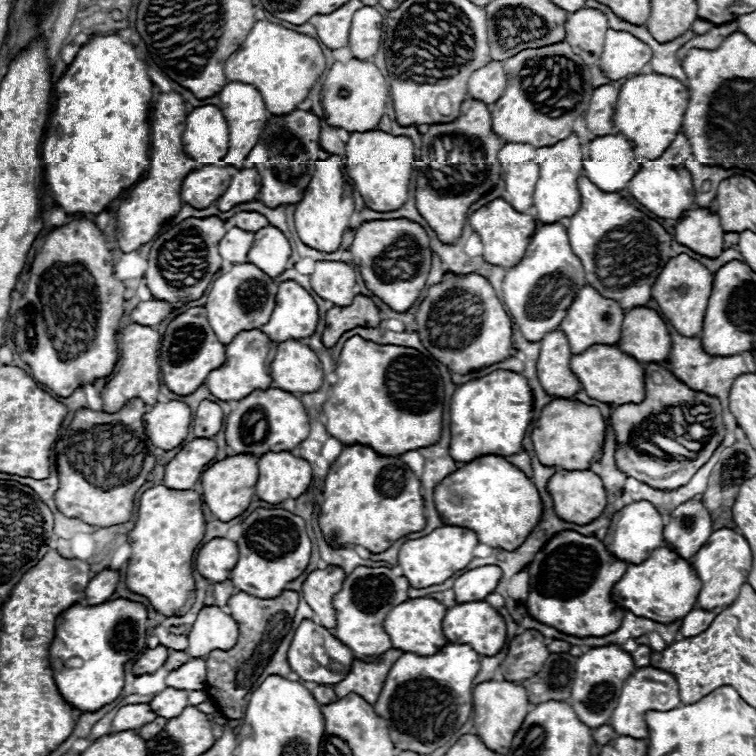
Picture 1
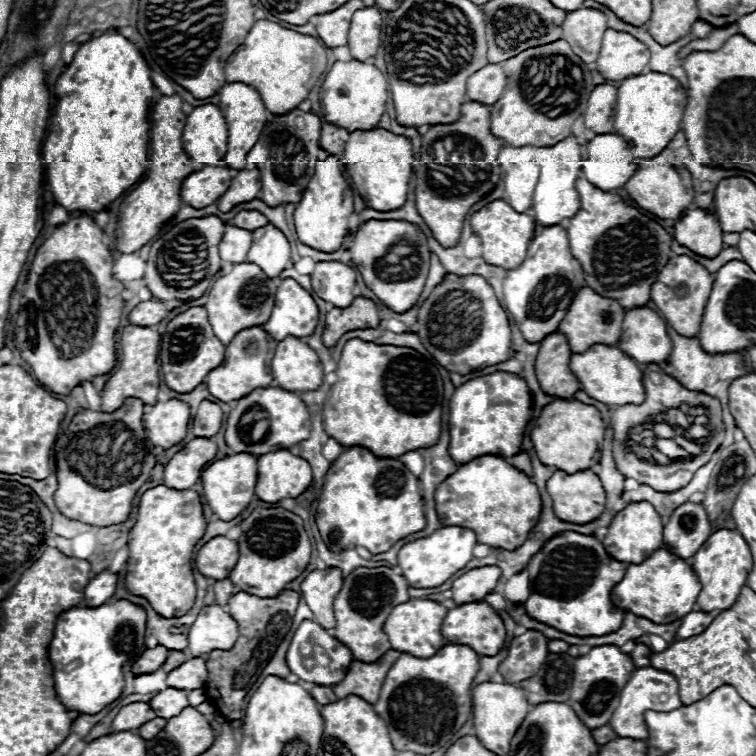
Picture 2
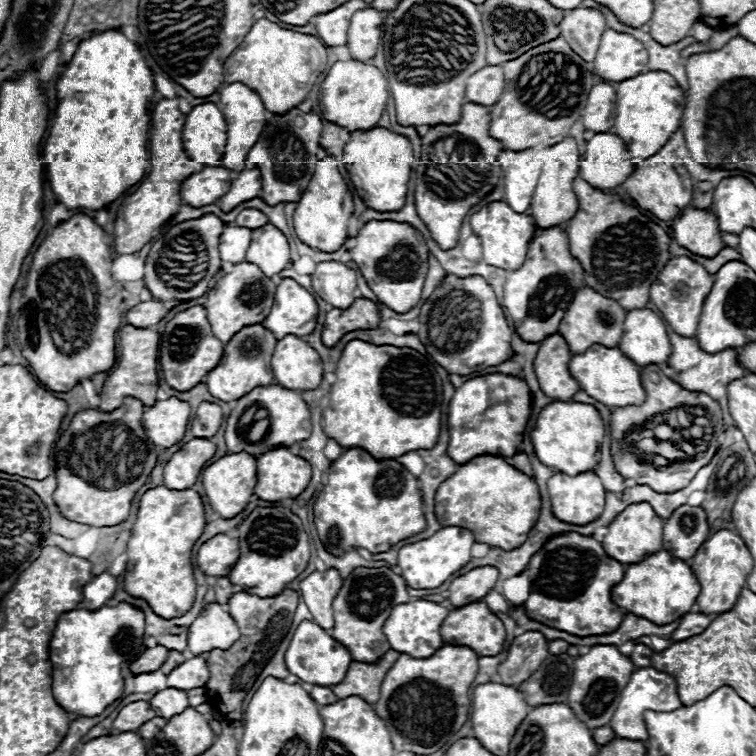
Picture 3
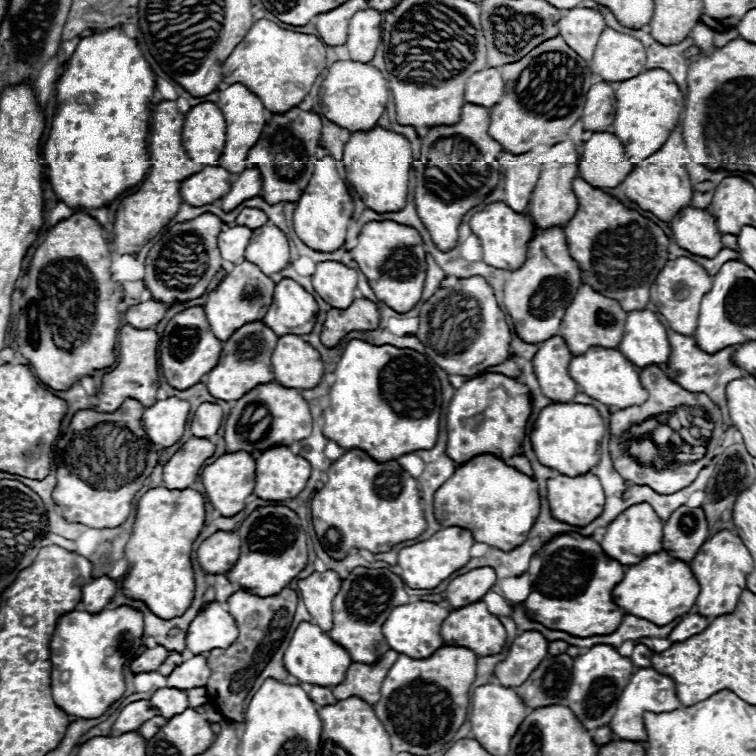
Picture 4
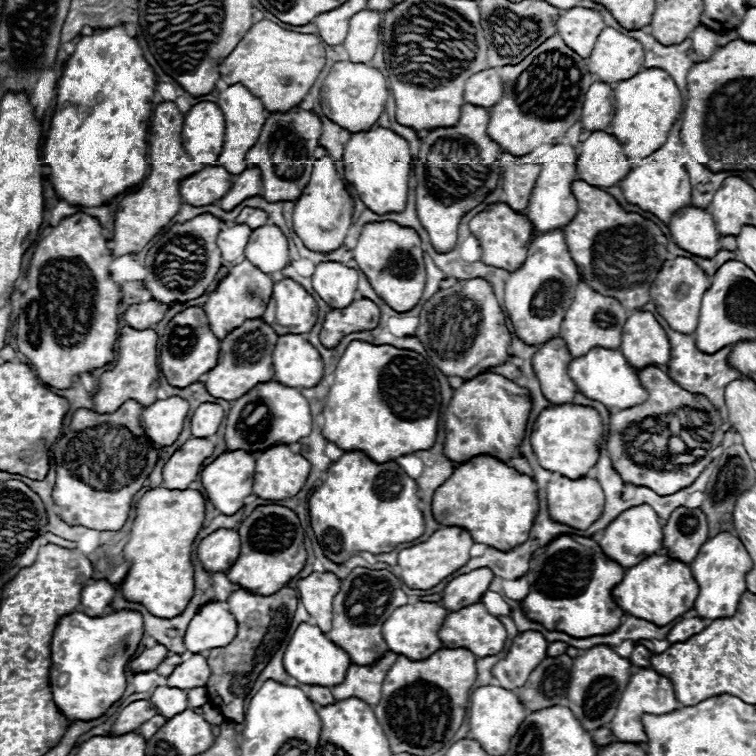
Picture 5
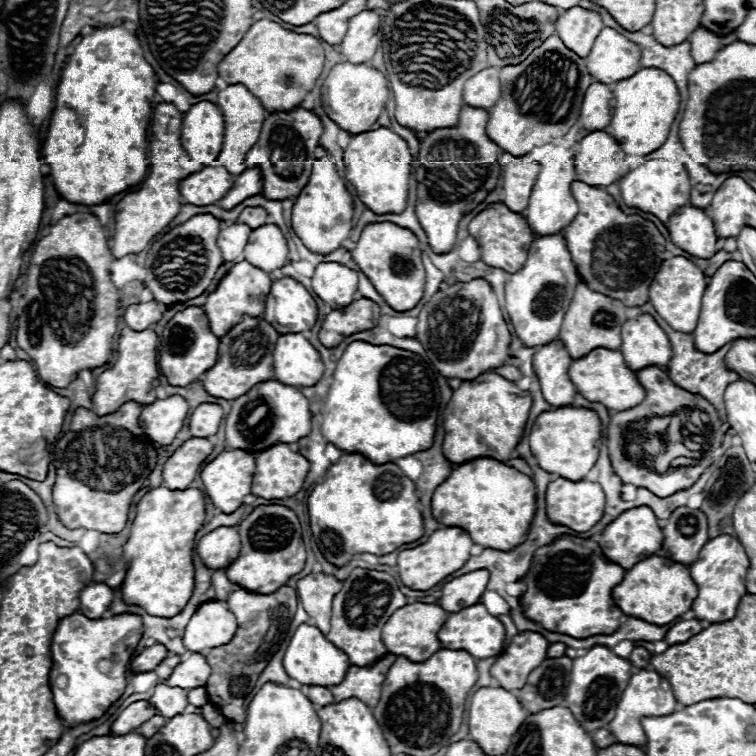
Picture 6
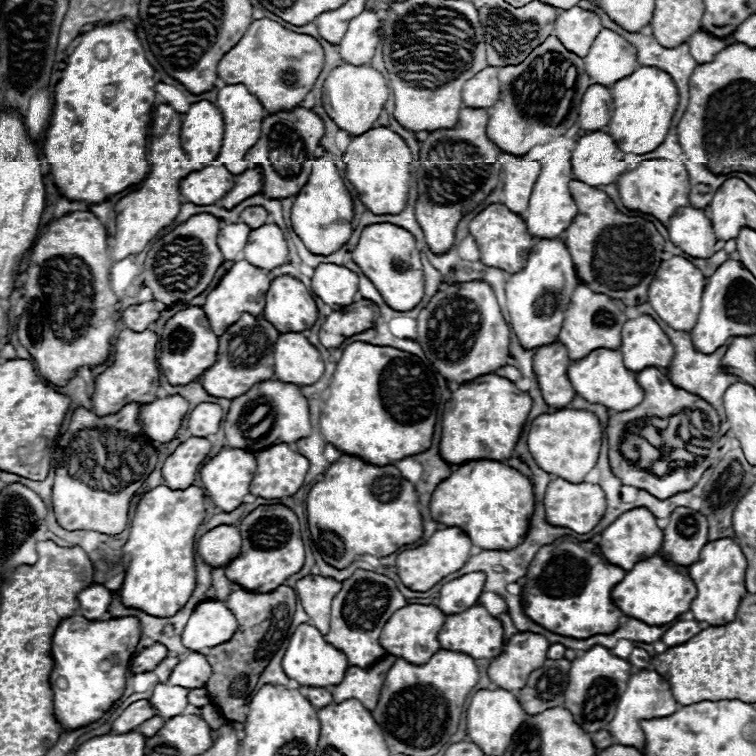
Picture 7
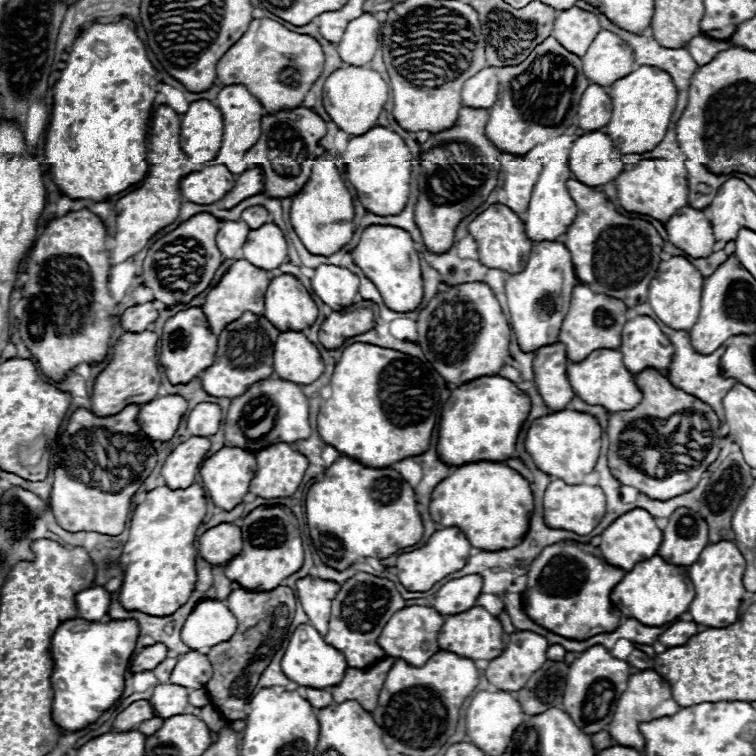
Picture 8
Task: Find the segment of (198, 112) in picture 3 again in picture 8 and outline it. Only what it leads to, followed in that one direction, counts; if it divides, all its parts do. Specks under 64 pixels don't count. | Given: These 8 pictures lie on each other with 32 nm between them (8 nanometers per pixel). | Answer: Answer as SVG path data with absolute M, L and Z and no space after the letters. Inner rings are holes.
M196 100L180 122L180 146L194 166L210 164L222 144L222 114L208 100Z

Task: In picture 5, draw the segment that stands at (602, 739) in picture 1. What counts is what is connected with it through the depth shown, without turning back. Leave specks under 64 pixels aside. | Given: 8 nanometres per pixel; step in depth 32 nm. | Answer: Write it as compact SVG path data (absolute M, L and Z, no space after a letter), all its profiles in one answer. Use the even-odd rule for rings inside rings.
M598 728L598 730L592 730L590 732L592 740L596 746L606 746L606 742L616 742L618 738L608 730L608 728Z

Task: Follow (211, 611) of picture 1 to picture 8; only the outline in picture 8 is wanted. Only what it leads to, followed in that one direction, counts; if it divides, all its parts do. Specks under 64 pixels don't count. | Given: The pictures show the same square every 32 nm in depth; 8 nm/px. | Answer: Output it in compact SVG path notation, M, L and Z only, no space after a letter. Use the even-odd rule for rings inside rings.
M202 600L182 628L182 642L190 650L212 648L236 632L236 618L222 600Z

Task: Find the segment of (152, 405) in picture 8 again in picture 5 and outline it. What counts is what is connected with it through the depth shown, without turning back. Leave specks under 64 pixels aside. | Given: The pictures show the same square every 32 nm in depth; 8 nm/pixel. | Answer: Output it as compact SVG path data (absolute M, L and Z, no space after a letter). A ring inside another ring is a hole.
M170 396L166 400L156 400L152 406L146 406L142 412L142 428L146 436L160 446L170 446L178 440L190 404L178 396Z

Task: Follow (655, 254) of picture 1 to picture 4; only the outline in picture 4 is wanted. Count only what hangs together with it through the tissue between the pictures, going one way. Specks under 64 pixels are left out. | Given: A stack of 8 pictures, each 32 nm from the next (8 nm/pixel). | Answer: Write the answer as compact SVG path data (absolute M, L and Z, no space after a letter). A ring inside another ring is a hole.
M582 178L574 180L578 212L564 226L572 258L582 266L582 282L590 288L622 302L626 312L642 310L650 302L650 286L668 262L668 236L652 220L626 208L616 196L590 186Z

